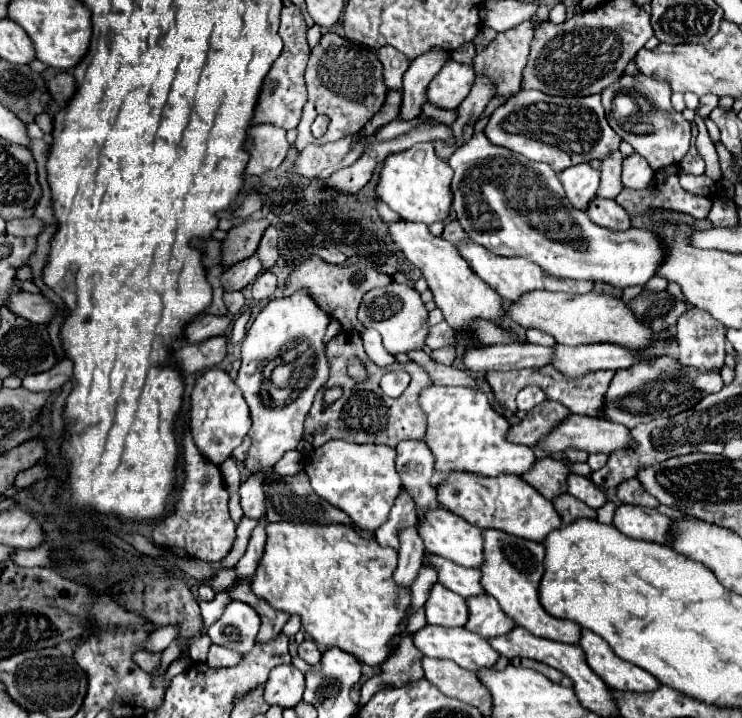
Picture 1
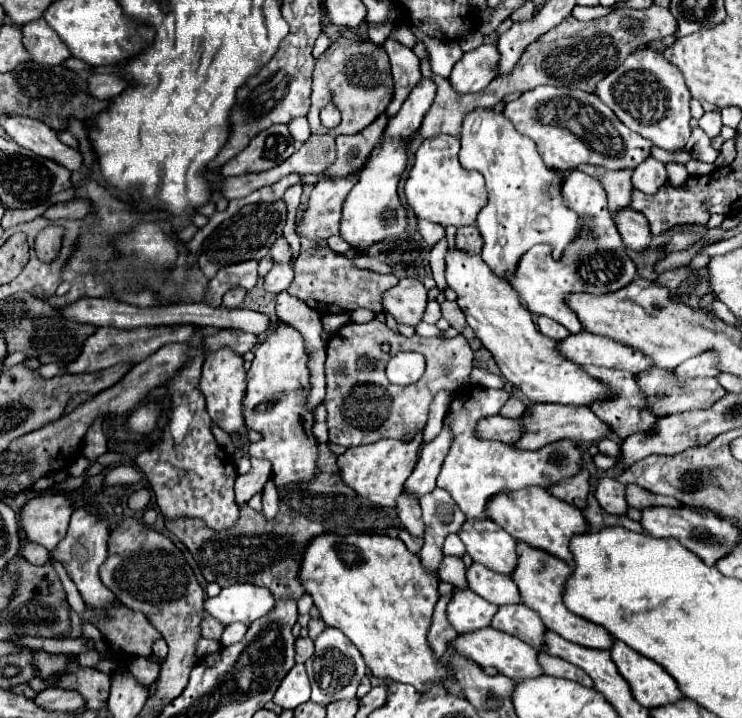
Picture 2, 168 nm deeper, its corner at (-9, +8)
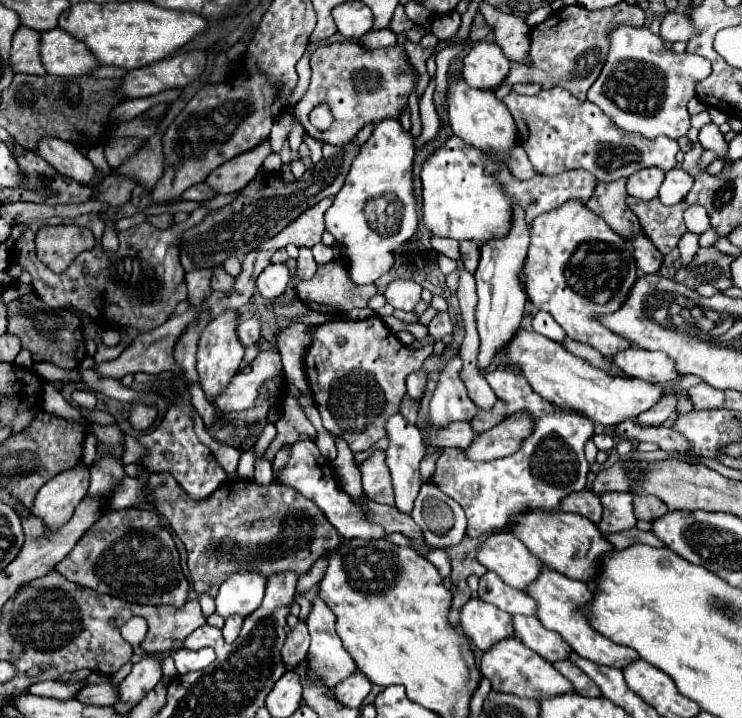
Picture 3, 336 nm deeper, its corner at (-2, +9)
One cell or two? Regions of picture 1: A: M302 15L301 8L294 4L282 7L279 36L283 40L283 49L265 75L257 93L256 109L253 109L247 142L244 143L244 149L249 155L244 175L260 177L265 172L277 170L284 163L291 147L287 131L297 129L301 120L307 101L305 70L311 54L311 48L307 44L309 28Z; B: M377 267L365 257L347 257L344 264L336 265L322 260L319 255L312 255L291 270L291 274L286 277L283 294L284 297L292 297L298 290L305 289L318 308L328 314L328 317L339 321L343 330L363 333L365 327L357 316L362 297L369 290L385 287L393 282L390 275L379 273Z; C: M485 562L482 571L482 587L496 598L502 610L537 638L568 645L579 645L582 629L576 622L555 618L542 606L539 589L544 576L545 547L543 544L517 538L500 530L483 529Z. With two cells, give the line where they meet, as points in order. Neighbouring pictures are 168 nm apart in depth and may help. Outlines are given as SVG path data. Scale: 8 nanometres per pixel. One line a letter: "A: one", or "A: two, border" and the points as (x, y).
A: two, border (250, 126), (272, 124), (287, 130)
B: one
C: one

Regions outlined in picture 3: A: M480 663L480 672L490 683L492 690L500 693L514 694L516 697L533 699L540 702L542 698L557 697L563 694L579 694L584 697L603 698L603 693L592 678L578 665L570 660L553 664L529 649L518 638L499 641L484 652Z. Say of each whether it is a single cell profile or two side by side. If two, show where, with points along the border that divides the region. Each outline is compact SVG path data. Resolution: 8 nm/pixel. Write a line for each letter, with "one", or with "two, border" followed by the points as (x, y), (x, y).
A: two, border (553, 664), (573, 685), (577, 693)

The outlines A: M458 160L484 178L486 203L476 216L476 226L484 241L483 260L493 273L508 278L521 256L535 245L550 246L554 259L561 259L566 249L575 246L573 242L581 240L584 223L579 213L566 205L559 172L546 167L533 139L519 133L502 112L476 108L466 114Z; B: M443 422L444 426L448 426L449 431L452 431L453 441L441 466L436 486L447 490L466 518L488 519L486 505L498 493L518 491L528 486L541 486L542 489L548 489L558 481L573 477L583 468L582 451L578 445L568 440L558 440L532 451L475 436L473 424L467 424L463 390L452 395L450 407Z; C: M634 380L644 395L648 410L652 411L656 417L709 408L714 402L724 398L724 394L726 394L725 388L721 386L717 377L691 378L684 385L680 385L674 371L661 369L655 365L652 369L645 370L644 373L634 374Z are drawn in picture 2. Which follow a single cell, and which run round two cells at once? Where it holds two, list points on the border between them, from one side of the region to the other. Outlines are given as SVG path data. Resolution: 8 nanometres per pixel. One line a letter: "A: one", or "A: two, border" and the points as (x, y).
A: one
B: one
C: one

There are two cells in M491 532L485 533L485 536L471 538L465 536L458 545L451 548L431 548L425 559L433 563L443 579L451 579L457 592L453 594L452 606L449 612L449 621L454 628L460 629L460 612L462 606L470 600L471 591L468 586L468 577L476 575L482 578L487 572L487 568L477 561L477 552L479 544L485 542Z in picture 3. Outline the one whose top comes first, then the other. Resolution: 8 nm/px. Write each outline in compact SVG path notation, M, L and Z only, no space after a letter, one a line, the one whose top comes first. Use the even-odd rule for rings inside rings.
M491 532L485 533L485 536L479 538L471 538L465 536L458 545L451 548L443 548L450 558L451 575L450 579L457 588L457 592L453 594L452 606L449 612L449 621L454 628L460 629L460 612L462 606L470 600L471 591L468 586L468 577L476 575L482 578L487 572L487 568L477 561L477 552L479 544L485 542L487 537L491 536Z
M431 548L428 554L426 554L425 559L433 563L437 569L439 569L439 574L443 579L448 579L451 575L451 564L450 558L443 548Z

